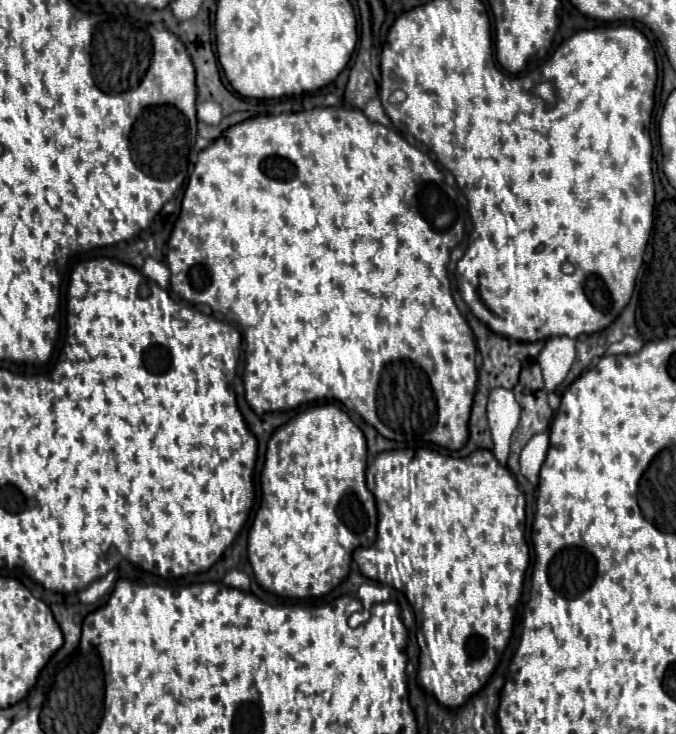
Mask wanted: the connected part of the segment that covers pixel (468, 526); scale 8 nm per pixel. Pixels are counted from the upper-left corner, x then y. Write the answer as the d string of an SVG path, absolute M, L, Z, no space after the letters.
M426 448L382 451L368 465L366 483L368 483L368 489L372 491L372 495L376 499L376 507L378 507L378 535L376 535L374 545L357 548L353 553L353 560L358 563L364 577L404 592L413 607L419 648L417 677L420 685L434 693L436 699L446 707L454 709L458 705L464 705L468 697L472 697L476 691L480 691L488 683L488 679L512 635L514 607L522 593L524 573L526 573L528 557L530 557L528 545L524 541L524 493L518 489L514 475L504 465L500 465L496 461L494 453L488 449L476 449L468 457L448 457L448 455Z

